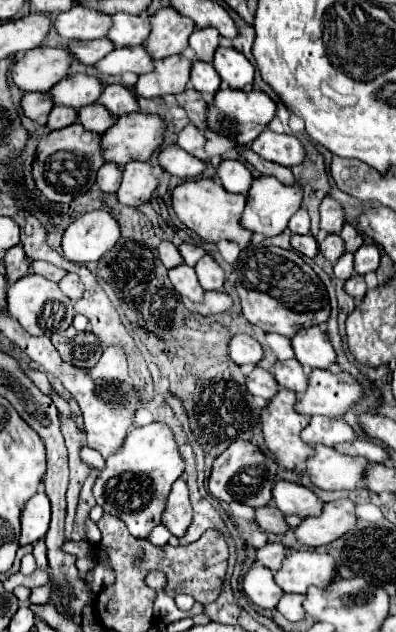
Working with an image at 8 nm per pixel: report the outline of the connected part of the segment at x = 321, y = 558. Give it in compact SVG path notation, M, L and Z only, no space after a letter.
M290 551L280 571L274 573L276 583L286 593L306 593L310 585L328 587L336 577L336 561L328 553Z

